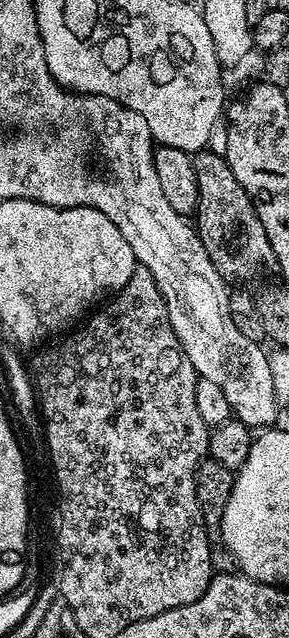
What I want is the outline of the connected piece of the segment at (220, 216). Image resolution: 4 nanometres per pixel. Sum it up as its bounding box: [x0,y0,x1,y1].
[192,150,273,282]

